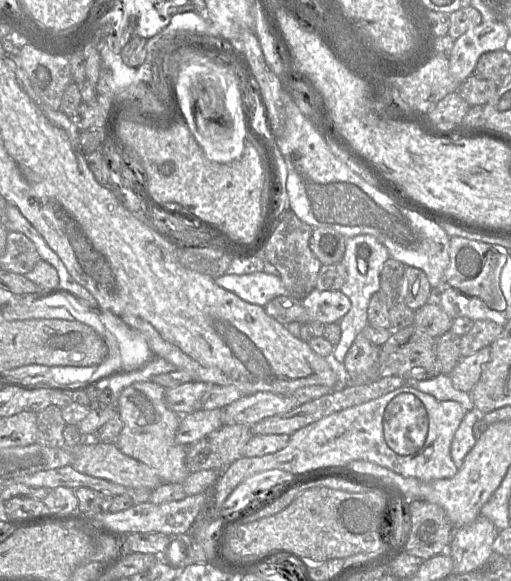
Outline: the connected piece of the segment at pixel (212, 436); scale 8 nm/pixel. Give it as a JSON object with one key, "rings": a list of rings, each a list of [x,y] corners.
{"rings":[[[223,425],[187,446],[186,466],[190,473],[224,470],[243,456],[243,449],[252,437],[250,425]]]}

